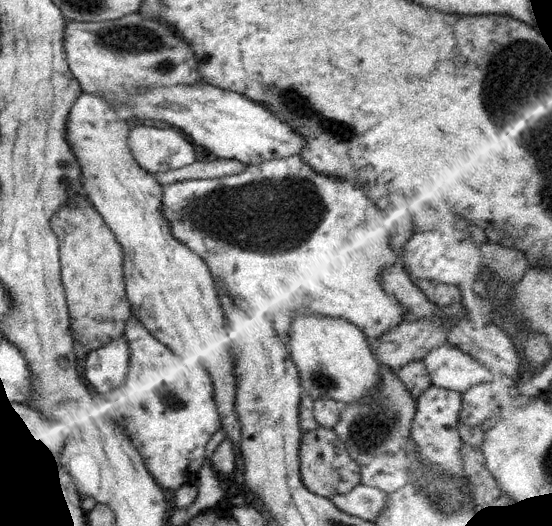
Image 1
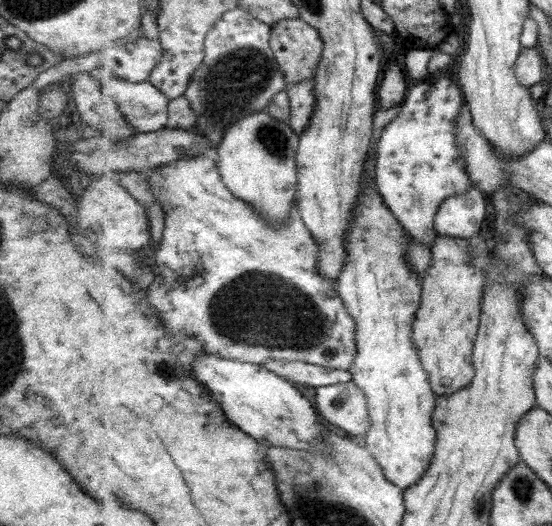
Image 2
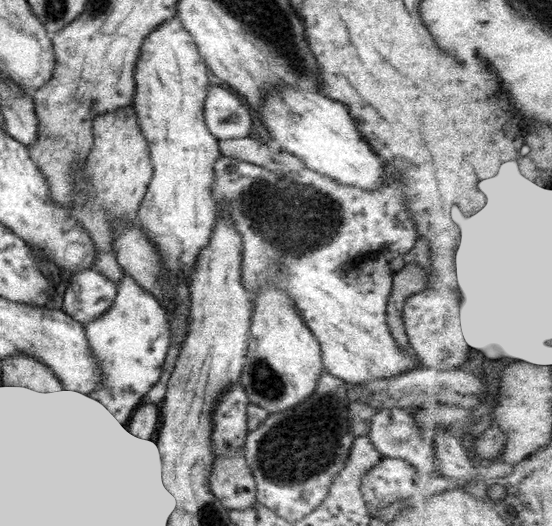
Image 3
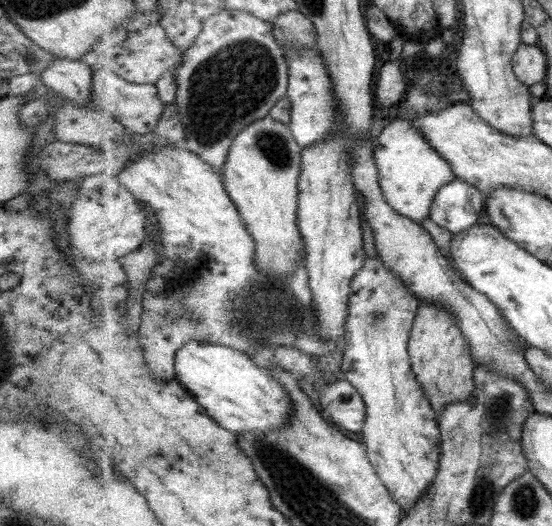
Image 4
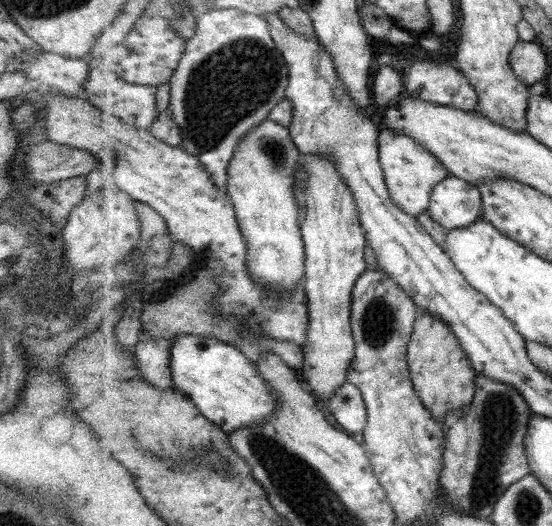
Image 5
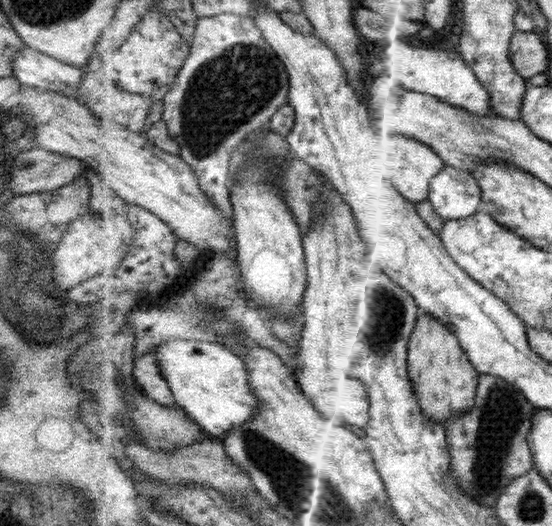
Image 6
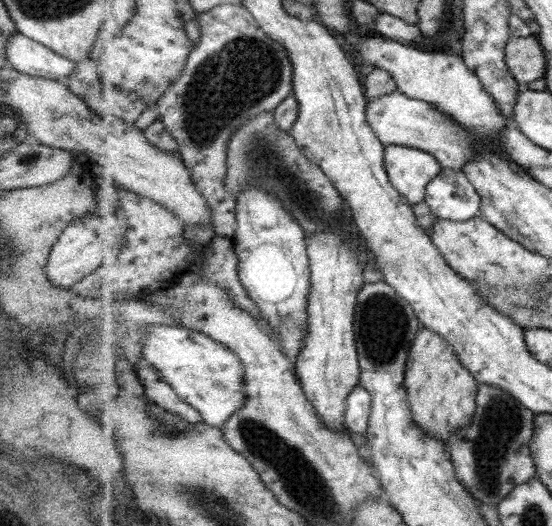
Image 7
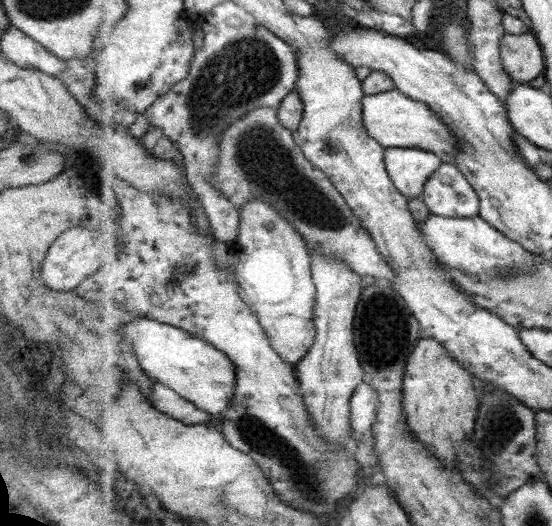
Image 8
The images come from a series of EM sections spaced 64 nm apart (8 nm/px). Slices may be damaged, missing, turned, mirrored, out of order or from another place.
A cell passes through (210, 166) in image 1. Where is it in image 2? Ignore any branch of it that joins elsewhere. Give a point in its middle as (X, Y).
(302, 372)

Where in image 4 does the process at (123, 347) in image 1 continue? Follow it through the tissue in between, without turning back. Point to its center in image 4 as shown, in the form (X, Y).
(459, 207)

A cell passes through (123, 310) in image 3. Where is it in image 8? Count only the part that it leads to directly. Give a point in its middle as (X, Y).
(410, 169)

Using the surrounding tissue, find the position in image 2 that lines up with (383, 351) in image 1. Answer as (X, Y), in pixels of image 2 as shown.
(207, 145)

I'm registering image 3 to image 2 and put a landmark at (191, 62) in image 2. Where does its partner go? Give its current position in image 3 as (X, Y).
(339, 472)

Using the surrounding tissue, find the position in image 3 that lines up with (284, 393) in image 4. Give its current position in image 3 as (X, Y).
(282, 133)

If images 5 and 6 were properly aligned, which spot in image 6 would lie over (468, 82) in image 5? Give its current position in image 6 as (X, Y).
(469, 75)

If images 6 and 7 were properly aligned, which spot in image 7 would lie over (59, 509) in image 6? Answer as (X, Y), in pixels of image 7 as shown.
(60, 502)

